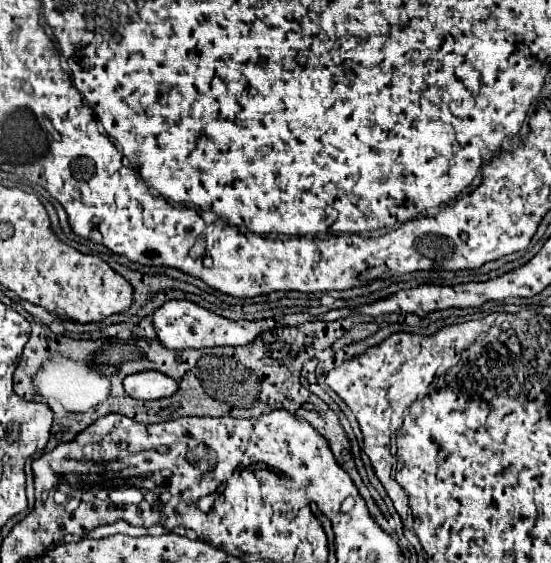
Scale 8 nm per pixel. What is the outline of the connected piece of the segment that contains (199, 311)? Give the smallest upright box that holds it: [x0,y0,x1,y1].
[153,301,303,349]

